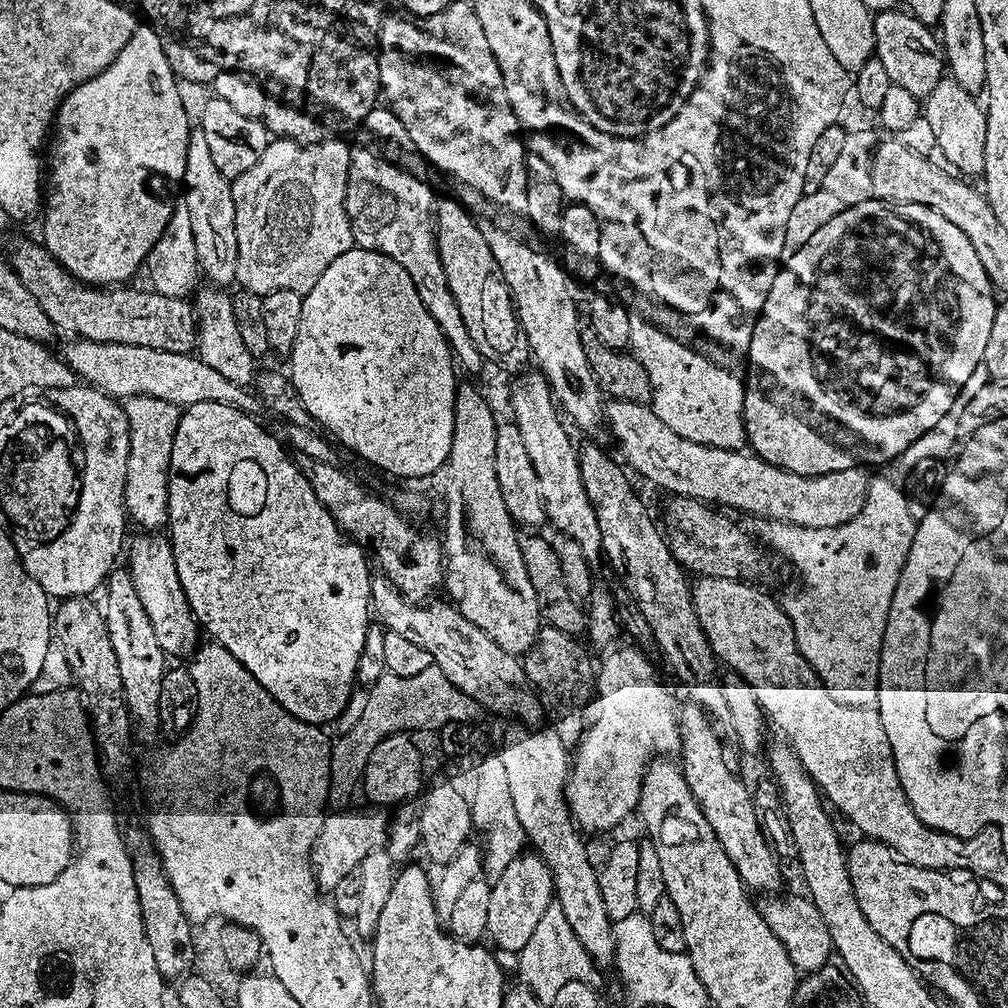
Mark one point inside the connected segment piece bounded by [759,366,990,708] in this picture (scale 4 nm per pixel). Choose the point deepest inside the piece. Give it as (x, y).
(847, 573)

